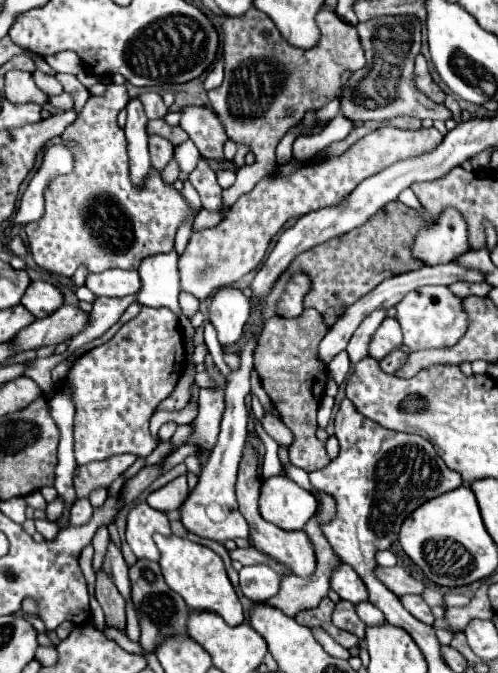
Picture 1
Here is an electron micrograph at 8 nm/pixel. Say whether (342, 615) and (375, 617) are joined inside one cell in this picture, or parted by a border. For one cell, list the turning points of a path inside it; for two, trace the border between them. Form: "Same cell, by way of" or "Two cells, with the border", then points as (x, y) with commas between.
Two cells, with the border (356, 605), (355, 610), (357, 611), (359, 618), (361, 618), (361, 620), (366, 624), (366, 626)

